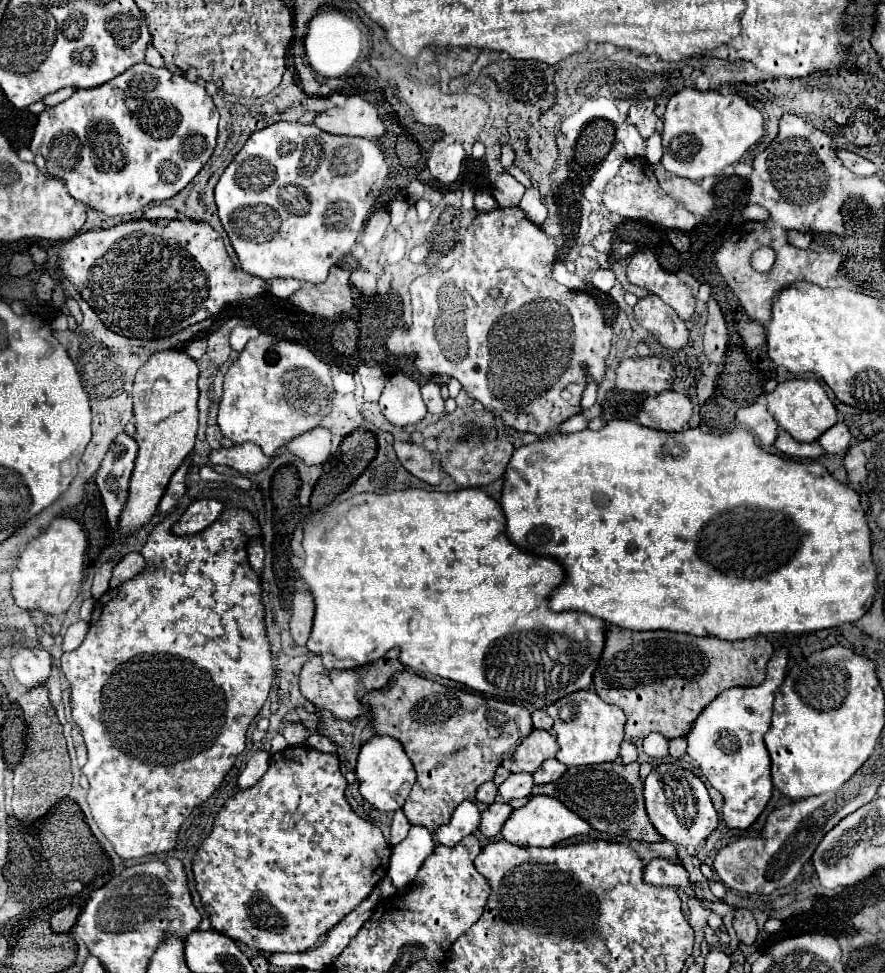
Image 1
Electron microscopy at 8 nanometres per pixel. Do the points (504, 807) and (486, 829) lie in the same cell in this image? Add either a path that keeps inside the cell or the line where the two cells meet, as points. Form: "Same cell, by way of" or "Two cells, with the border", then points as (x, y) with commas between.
Same cell, by way of (495, 820)

